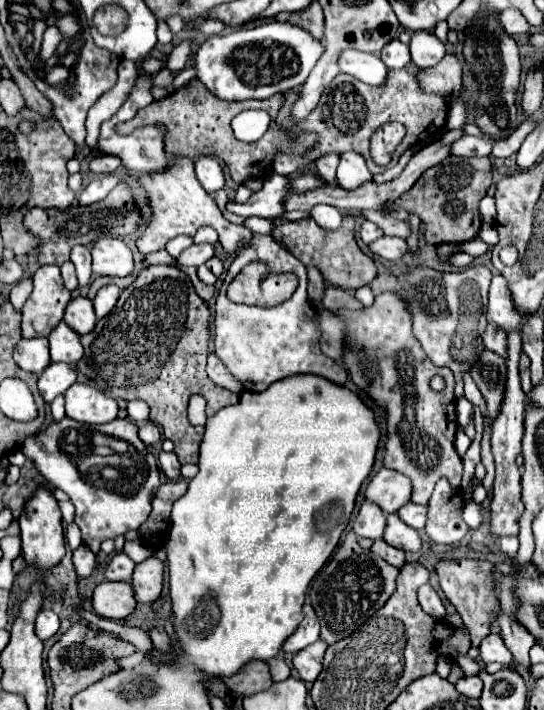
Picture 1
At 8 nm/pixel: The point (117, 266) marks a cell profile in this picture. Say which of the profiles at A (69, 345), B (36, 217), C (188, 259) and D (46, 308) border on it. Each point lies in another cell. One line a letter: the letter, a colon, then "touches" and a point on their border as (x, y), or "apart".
A: apart
B: touches (103, 236)
C: apart
D: apart

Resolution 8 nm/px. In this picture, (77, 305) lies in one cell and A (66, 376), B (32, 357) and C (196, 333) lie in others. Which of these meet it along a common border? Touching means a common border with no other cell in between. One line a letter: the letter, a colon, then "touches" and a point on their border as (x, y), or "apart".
A: apart
B: apart
C: touches (91, 331)

